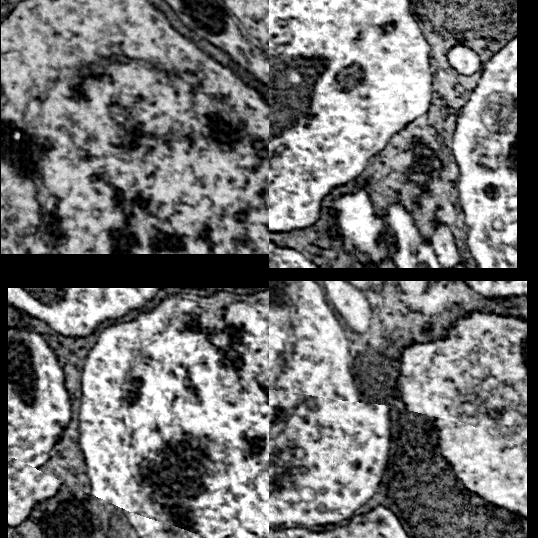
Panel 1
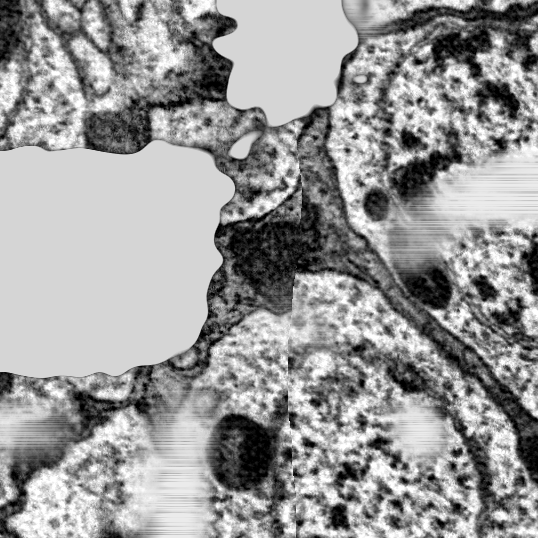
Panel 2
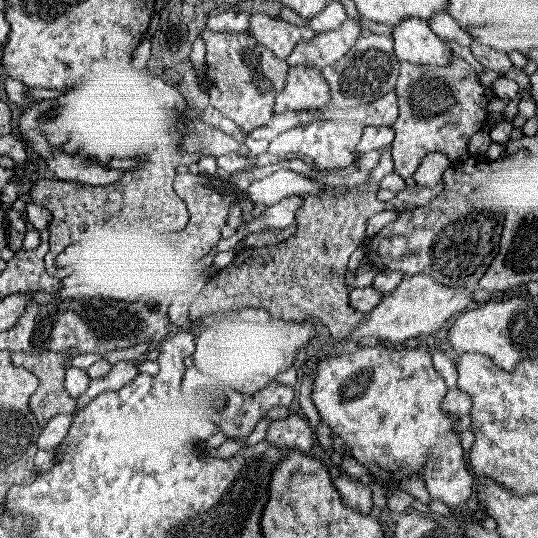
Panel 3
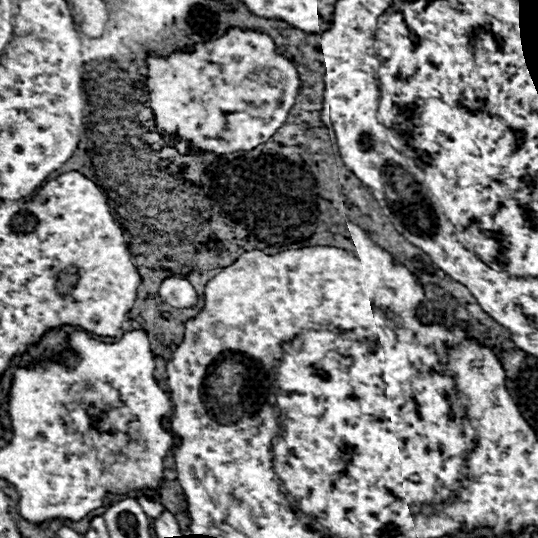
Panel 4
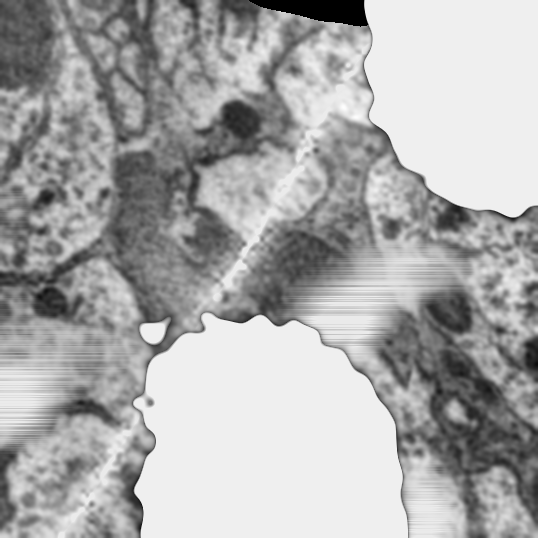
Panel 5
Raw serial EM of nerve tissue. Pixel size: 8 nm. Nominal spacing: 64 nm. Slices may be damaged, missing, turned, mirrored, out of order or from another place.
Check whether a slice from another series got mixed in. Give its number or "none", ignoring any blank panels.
3

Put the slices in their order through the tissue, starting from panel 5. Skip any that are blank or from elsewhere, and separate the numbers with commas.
5, 4, 2, 1

